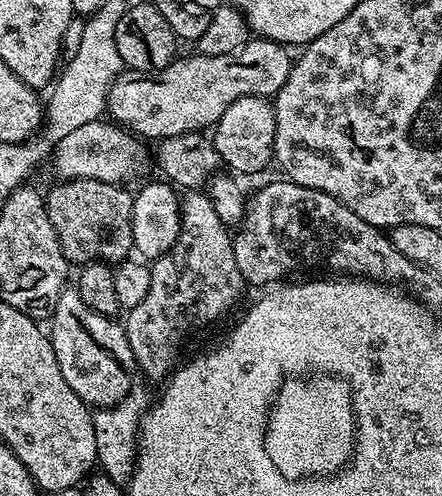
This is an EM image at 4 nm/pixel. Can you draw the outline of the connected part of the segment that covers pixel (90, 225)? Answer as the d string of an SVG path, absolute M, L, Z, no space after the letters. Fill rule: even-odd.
M65 179L57 182L52 192L47 192L48 216L50 225L54 225L54 233L58 233L58 245L67 257L69 264L102 262L115 265L131 256L132 246L132 196L127 186L93 179Z

